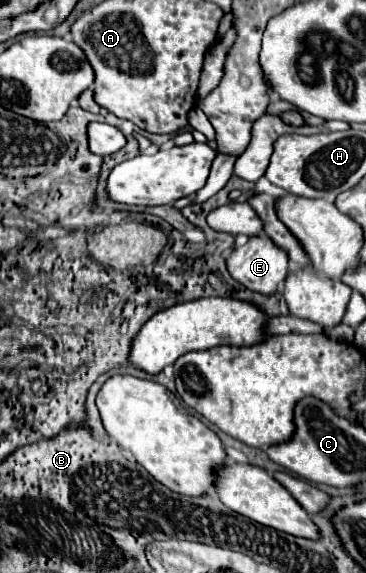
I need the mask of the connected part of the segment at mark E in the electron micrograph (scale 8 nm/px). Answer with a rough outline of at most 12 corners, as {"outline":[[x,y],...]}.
{"outline":[[267,235],[233,249],[227,269],[243,287],[275,295],[287,253]]}

